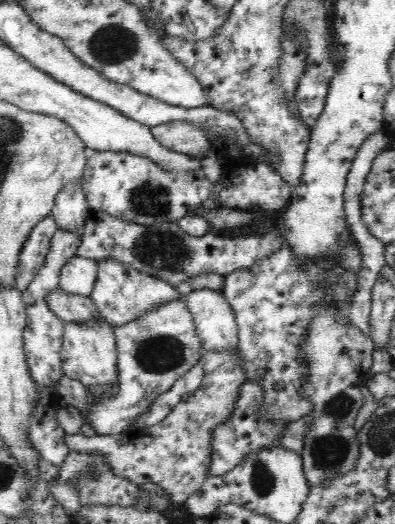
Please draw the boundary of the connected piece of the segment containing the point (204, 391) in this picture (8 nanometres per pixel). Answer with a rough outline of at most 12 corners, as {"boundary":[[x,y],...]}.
{"boundary":[[238,350],[206,352],[204,378],[159,424],[65,434],[113,474],[185,503],[246,380]]}

